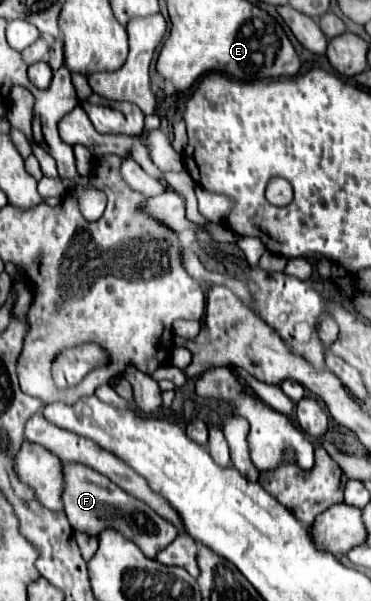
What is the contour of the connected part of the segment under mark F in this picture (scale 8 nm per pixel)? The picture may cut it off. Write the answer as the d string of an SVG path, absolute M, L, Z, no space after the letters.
M62 464L62 474L64 474L64 490L62 490L64 512L74 530L96 536L102 530L112 528L120 532L124 538L138 544L138 548L148 558L156 558L156 554L178 536L178 530L172 524L168 524L150 506L124 492L120 486L116 486L110 478L102 476L100 472L94 472L84 464Z

